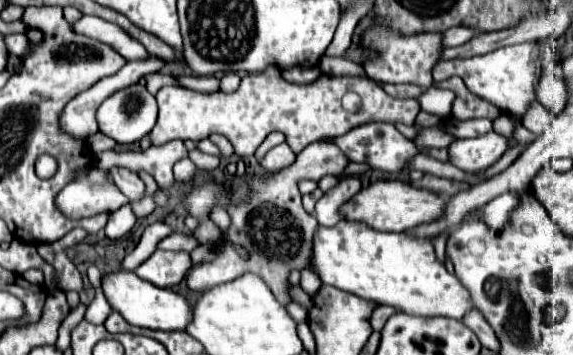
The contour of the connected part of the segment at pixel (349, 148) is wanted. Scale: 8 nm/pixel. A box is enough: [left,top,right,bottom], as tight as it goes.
[335,123,419,173]

